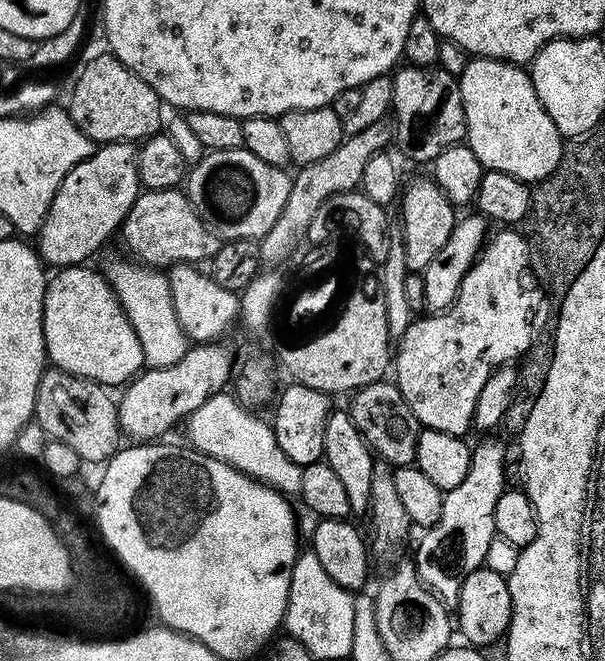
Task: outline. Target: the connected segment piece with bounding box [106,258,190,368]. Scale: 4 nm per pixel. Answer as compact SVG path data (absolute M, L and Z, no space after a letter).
M127 259L116 260L109 266L107 283L111 284L113 291L116 292L118 302L130 326L134 326L144 352L151 354L151 357L153 354L155 367L165 368L182 359L190 347L190 341L184 335L176 317L167 275L158 270L148 269L135 259Z

